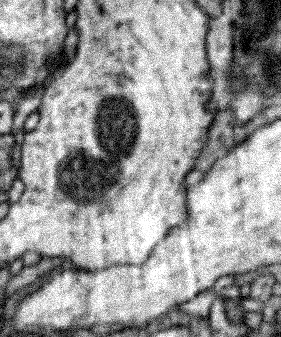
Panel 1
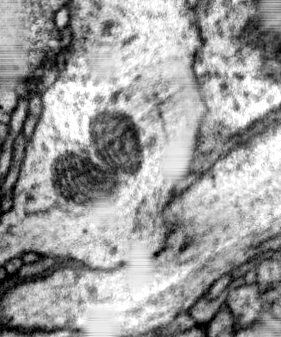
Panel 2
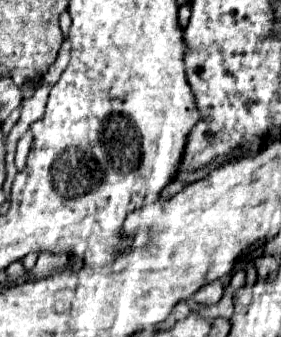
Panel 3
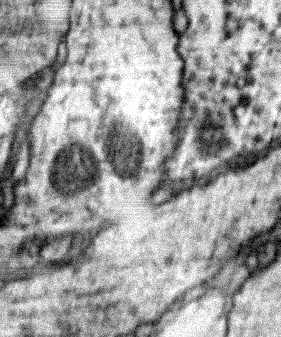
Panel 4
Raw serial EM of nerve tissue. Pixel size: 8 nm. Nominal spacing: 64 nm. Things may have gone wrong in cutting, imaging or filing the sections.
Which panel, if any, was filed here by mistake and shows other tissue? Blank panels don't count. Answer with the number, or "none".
none

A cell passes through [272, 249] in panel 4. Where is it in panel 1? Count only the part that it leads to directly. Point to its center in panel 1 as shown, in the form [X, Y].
[263, 286]

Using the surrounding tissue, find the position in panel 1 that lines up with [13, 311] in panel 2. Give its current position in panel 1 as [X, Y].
[10, 320]

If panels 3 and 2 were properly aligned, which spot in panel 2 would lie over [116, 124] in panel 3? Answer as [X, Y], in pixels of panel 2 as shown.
[109, 132]

